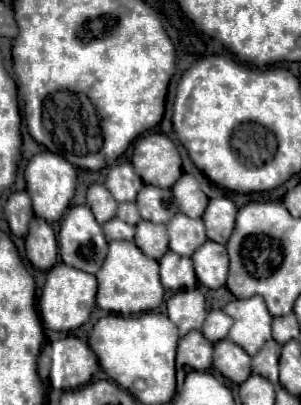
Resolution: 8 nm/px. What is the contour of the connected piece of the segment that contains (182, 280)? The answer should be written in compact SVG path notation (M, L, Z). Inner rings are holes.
M166 252L166 256L162 256L158 262L160 262L160 280L166 290L178 292L196 286L196 276L190 258Z

